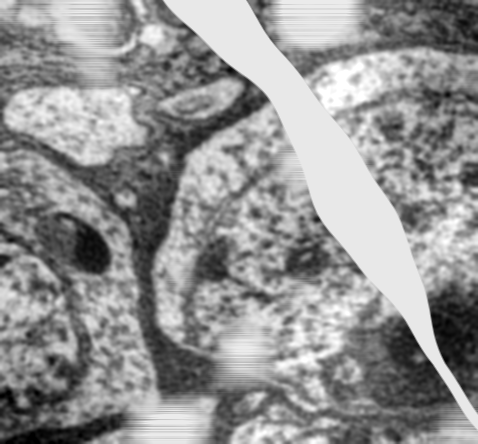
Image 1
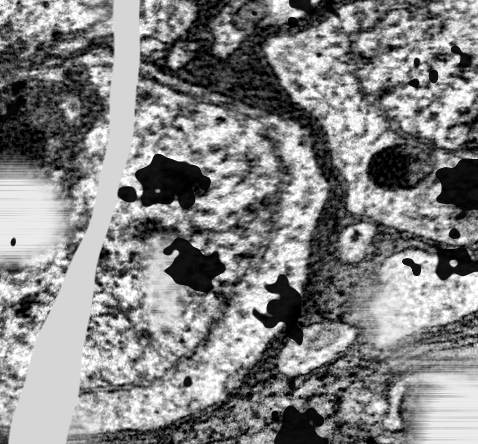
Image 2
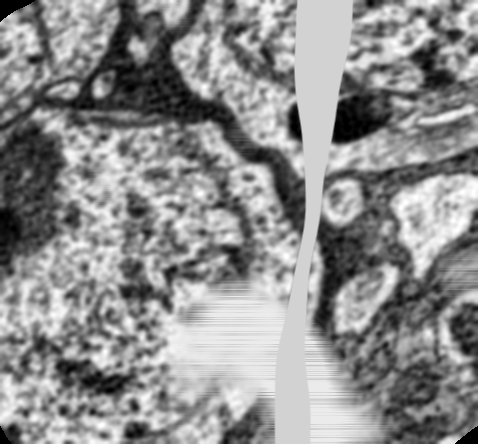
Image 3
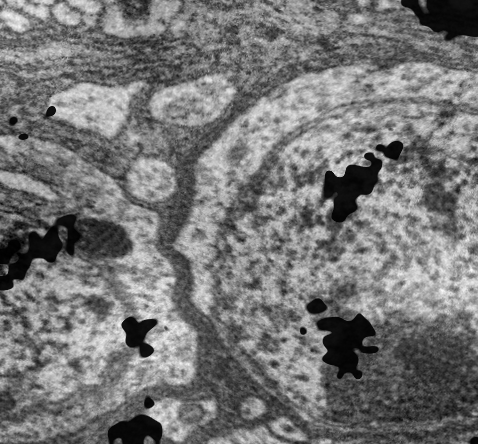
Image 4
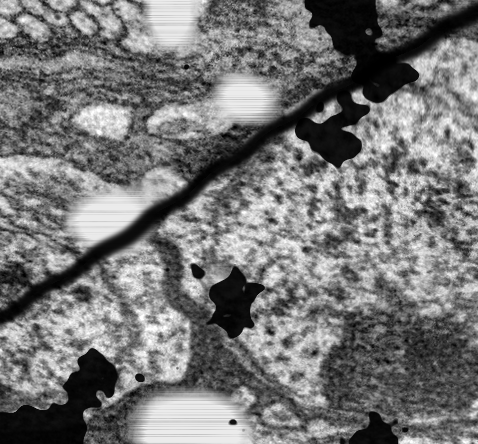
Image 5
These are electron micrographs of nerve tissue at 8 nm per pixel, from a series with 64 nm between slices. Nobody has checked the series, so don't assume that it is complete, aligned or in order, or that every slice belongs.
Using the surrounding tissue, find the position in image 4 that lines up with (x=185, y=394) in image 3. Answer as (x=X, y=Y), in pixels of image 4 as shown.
(x=382, y=118)

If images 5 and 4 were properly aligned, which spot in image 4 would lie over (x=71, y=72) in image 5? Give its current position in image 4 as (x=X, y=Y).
(x=57, y=63)

